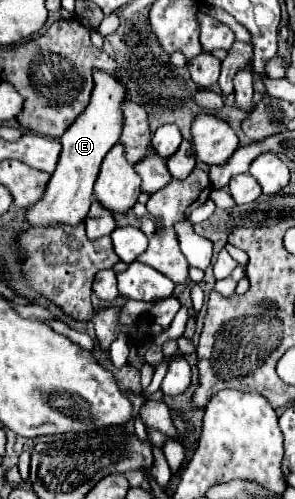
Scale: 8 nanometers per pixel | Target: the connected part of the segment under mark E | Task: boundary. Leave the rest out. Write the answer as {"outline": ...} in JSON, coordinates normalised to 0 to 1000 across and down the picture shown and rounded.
{"outline":[[[315,136],[315,184],[295,216],[261,232],[261,240],[227,257],[227,265],[200,277],[214,289],[207,317],[193,341],[180,345],[146,397],[92,421],[92,441],[105,453],[159,453],[159,449],[268,449],[288,441],[302,413],[315,405],[315,369],[336,349],[336,333],[356,309],[403,285],[417,224],[410,212],[431,196],[431,176],[410,164],[403,148],[369,148],[356,140]]]}

